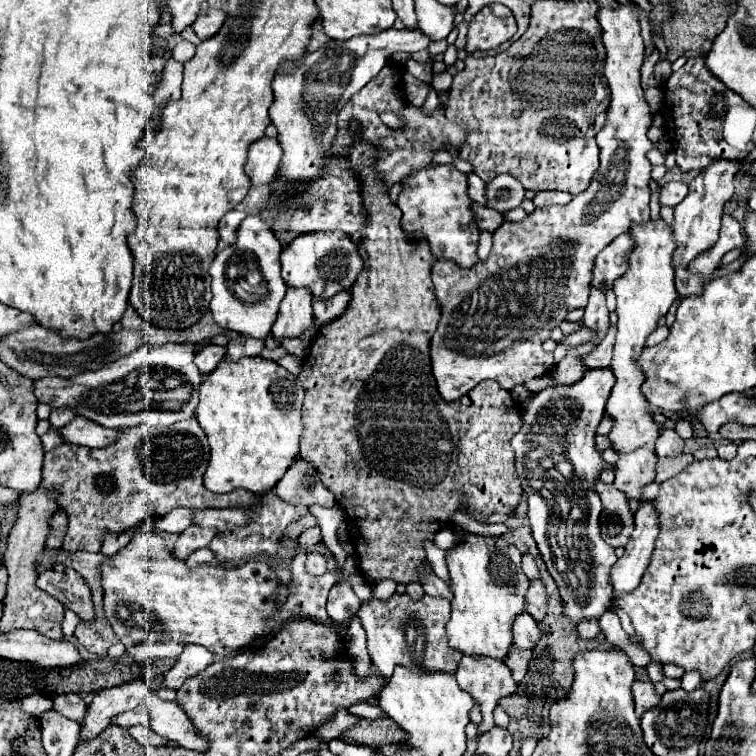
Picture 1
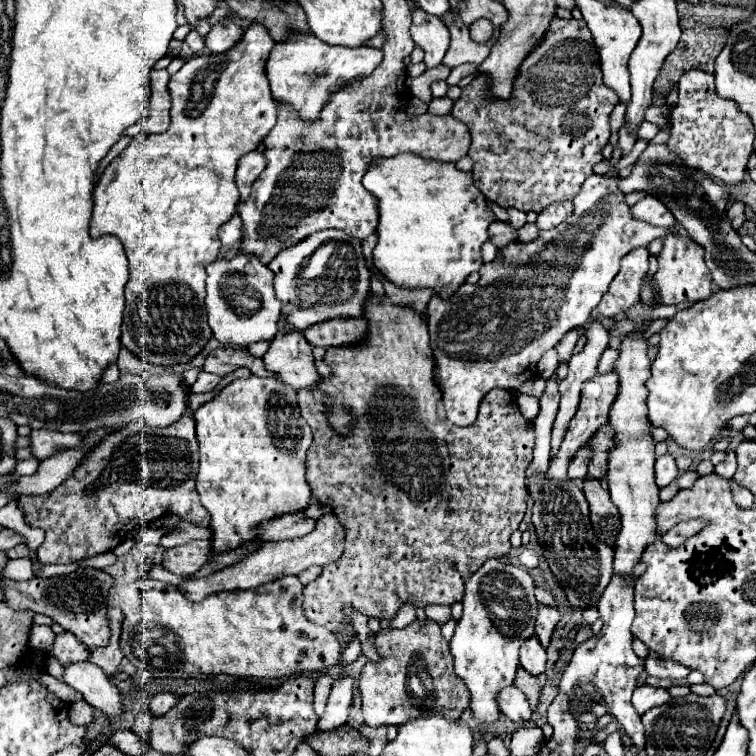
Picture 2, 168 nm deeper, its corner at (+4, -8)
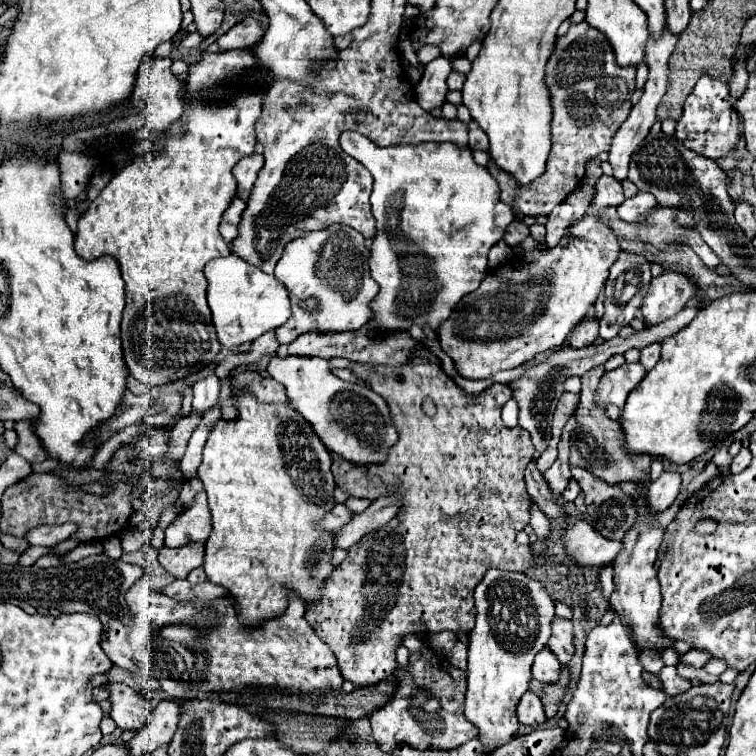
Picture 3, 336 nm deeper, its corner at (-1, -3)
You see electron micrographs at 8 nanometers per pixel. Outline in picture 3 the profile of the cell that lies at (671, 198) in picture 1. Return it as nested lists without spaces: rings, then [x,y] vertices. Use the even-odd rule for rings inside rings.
[[[639,191],[635,197],[631,199],[625,199],[619,207],[617,207],[617,213],[623,221],[641,221],[645,219],[645,215],[649,215],[649,211],[653,211],[653,207],[657,207],[657,199],[653,199],[653,195],[645,193],[645,191]]]

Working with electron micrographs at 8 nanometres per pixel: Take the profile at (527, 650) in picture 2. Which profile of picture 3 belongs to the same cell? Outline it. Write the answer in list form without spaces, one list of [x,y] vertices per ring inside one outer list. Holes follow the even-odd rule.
[[[543,647],[533,661],[533,677],[541,683],[553,683],[557,681],[559,671],[561,671],[561,663],[557,661],[557,657],[547,647]]]

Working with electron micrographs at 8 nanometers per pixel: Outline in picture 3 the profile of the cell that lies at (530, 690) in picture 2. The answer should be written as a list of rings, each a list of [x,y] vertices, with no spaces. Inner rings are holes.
[[[563,671],[561,679],[557,683],[537,683],[537,679],[529,681],[529,691],[533,691],[543,701],[547,719],[551,719],[557,713],[557,705],[563,699],[565,685],[567,685],[567,671]]]

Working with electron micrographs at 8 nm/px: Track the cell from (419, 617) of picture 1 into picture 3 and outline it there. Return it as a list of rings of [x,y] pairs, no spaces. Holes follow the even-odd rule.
[[[437,651],[411,653],[407,667],[397,665],[393,679],[397,681],[391,699],[371,713],[373,739],[381,749],[391,751],[397,743],[409,743],[415,749],[455,749],[469,739],[477,737],[473,727],[463,713],[465,695],[465,673]]]

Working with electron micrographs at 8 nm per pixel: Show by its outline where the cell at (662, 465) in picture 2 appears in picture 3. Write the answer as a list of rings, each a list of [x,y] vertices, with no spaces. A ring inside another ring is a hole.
[[[671,469],[663,471],[659,475],[659,479],[649,485],[649,497],[647,499],[653,507],[653,511],[667,509],[675,501],[675,497],[679,495],[679,489],[681,489],[681,473],[671,471]]]

